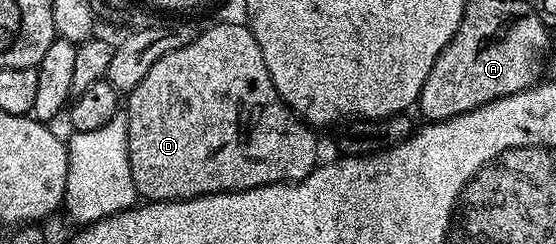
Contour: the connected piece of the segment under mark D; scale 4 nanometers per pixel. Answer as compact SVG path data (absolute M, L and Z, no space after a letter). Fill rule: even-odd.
M222 22L219 26L208 27L203 34L202 31L195 33L194 39L184 44L184 48L176 48L160 56L160 60L156 60L156 64L148 68L148 76L144 76L144 80L140 80L140 84L136 84L136 88L129 91L127 98L130 99L127 102L125 99L124 113L128 120L128 164L132 164L132 180L136 184L139 195L151 202L179 202L181 198L199 198L205 194L271 186L277 182L298 182L319 165L318 138L314 135L317 133L303 122L276 92L268 68L264 64L260 44L256 44L256 36L250 31L249 25Z

